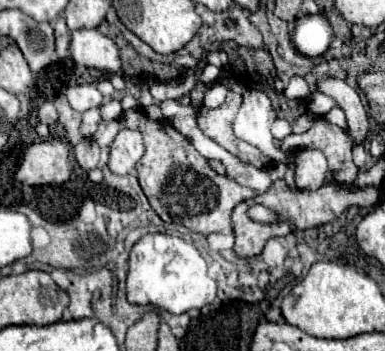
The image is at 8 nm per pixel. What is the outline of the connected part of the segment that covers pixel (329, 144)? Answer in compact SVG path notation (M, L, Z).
M318 121L310 131L302 133L302 135L288 135L284 139L284 147L288 147L288 149L320 149L328 159L330 171L342 183L352 183L358 175L358 167L352 161L350 137L338 125Z

